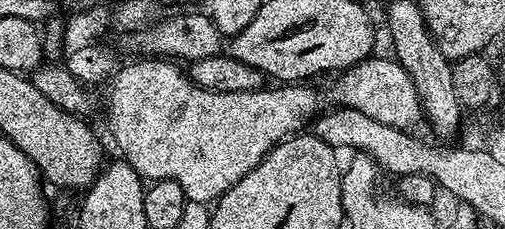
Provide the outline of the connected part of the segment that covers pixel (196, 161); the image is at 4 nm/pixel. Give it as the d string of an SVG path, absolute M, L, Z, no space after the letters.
M141 57L137 59L138 63L131 63L125 69L123 67L118 70L104 84L105 119L109 122L114 145L121 150L120 158L129 163L142 180L170 179L183 185L183 193L190 204L212 205L223 193L227 193L227 189L243 181L243 177L247 177L255 165L262 163L272 147L283 139L304 132L308 128L305 126L308 123L310 126L311 121L322 114L326 106L325 99L329 105L359 109L359 113L367 113L367 117L383 125L404 131L416 128L416 123L423 119L423 104L417 95L417 84L396 58L375 58L368 57L342 70L324 95L319 88L308 87L311 85L305 81L269 85L260 91L247 93L215 93L195 85L188 74L182 68L180 71L177 68L180 66L168 58Z

